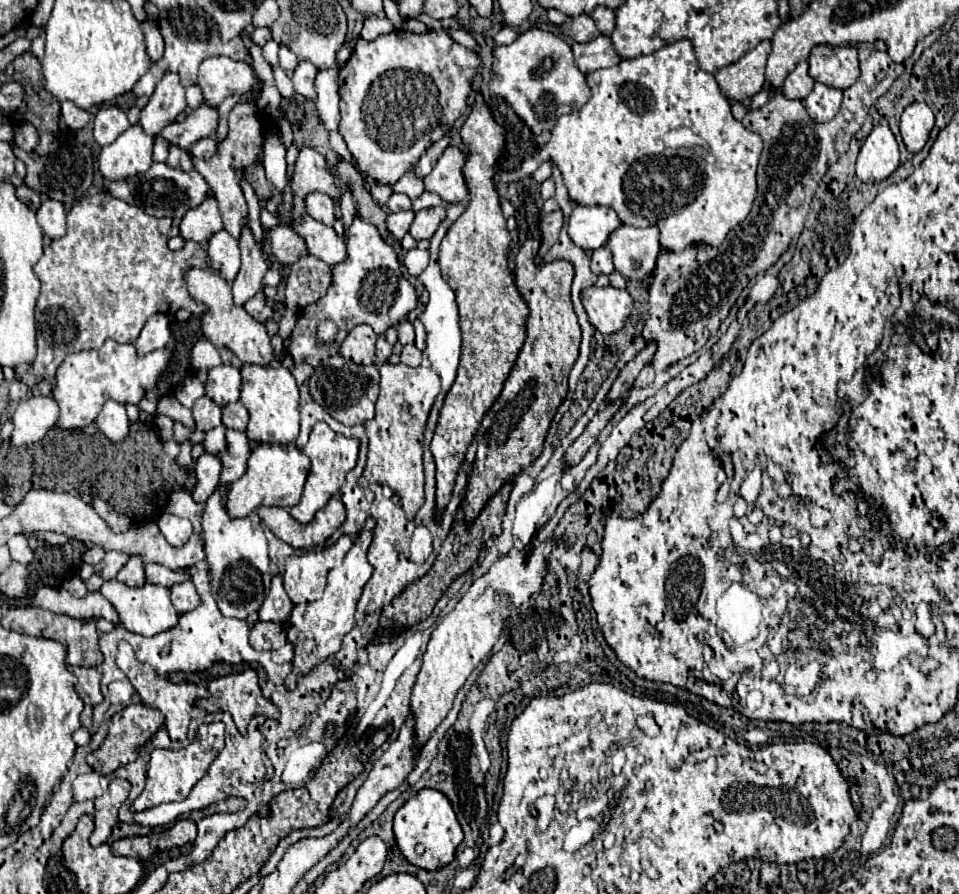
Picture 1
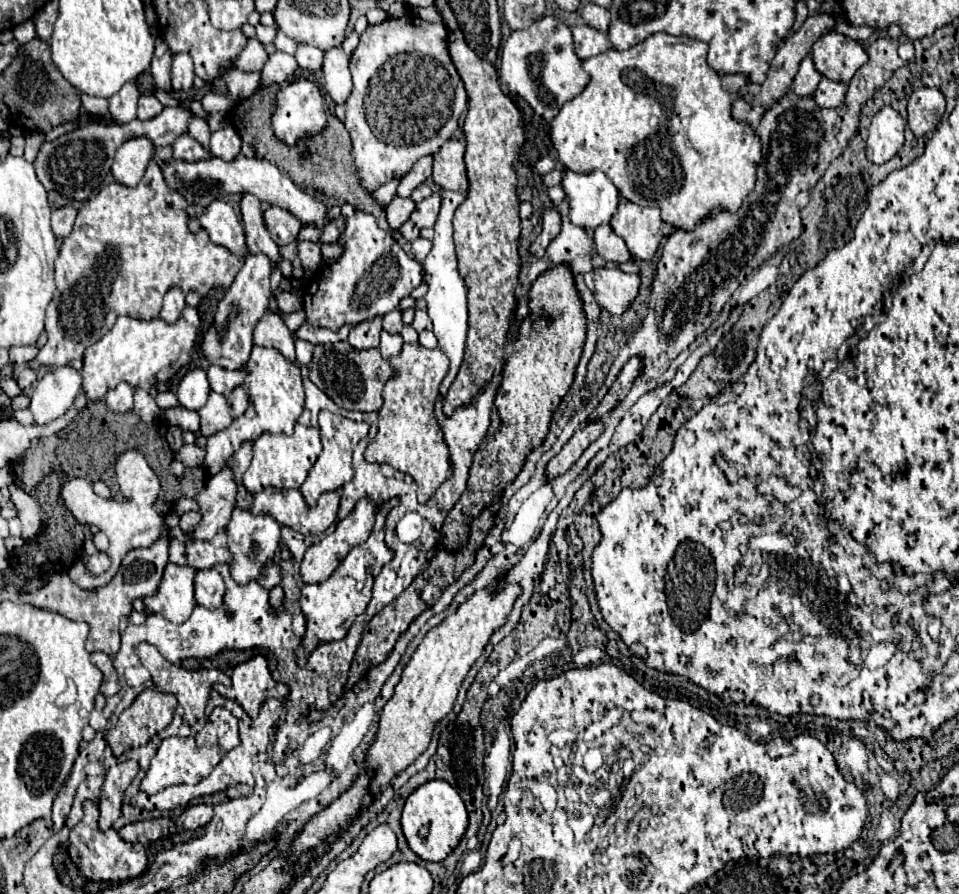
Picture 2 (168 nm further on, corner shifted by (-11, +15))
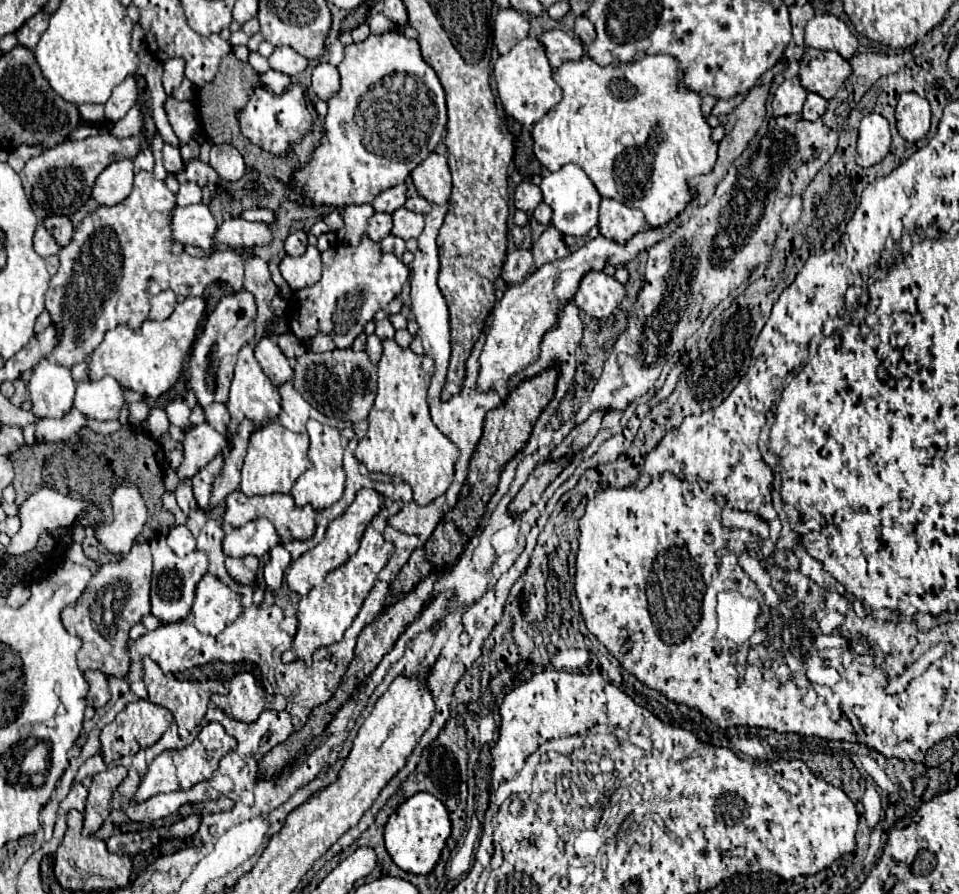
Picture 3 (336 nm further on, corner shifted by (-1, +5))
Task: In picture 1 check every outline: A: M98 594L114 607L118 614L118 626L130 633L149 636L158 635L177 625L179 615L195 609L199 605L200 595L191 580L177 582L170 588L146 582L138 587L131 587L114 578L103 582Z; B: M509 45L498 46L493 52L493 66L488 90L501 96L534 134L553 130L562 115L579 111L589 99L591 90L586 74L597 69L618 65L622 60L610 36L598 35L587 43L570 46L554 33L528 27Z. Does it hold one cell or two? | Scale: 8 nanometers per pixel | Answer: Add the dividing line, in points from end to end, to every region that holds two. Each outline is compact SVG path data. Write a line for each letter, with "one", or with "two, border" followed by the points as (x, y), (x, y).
A: two, border (169, 588), (170, 602), (180, 613)
B: two, border (572, 46), (571, 49), (576, 66), (585, 74)

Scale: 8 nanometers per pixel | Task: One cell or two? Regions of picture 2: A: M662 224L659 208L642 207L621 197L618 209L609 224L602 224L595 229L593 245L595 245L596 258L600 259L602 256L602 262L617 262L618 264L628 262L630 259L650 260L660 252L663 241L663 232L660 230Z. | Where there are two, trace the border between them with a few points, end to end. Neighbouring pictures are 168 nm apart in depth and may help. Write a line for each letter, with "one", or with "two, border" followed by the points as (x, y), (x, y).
A: two, border (609, 223), (611, 229), (624, 242), (633, 258)

